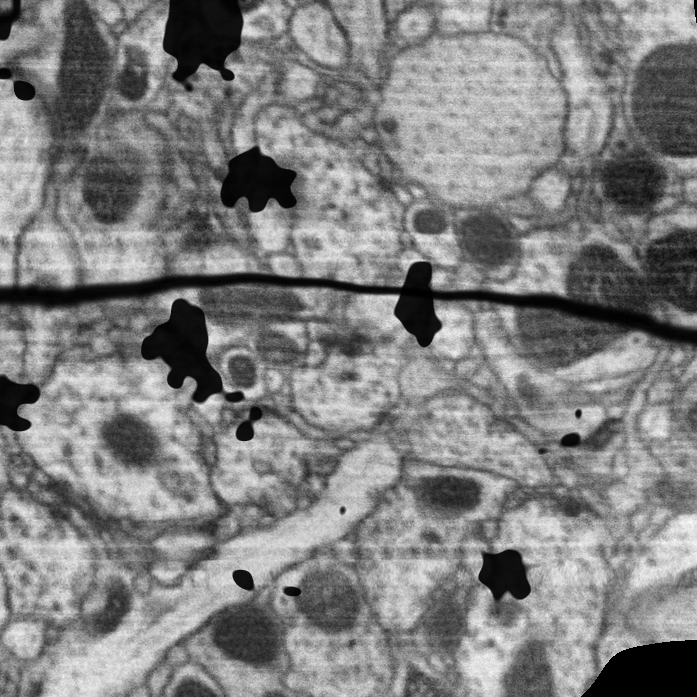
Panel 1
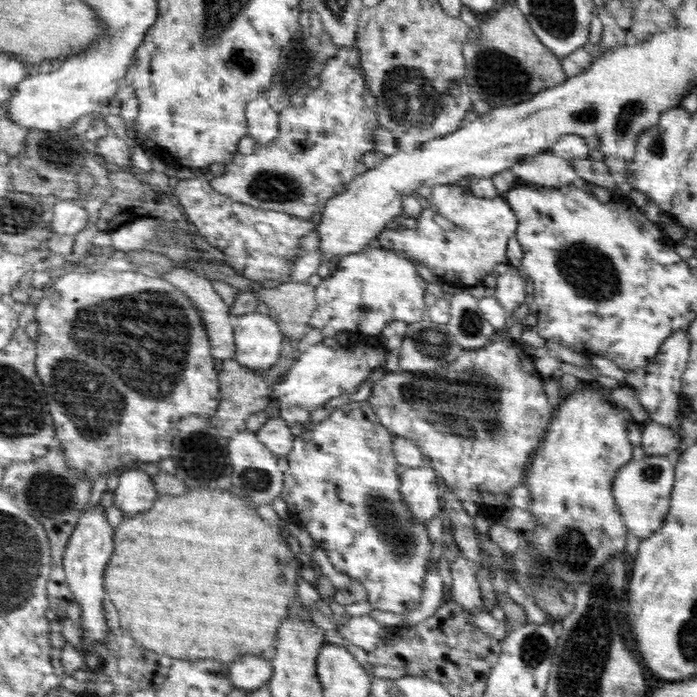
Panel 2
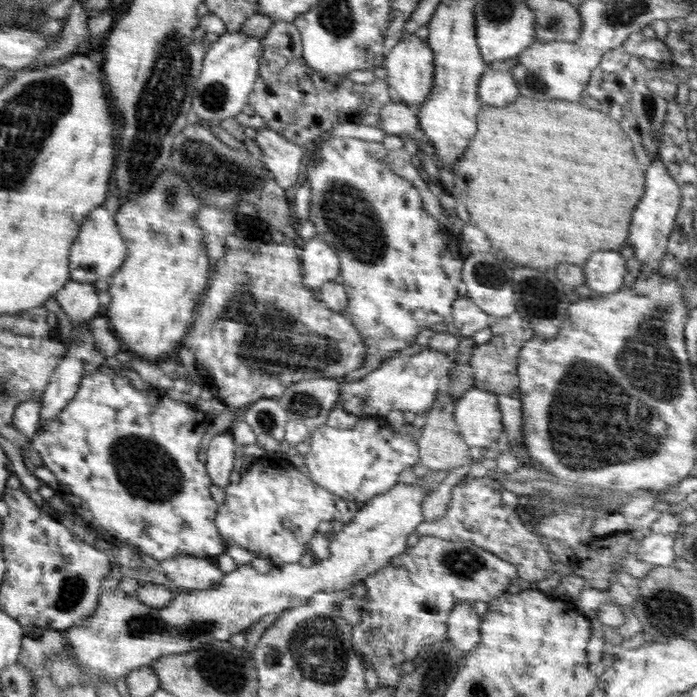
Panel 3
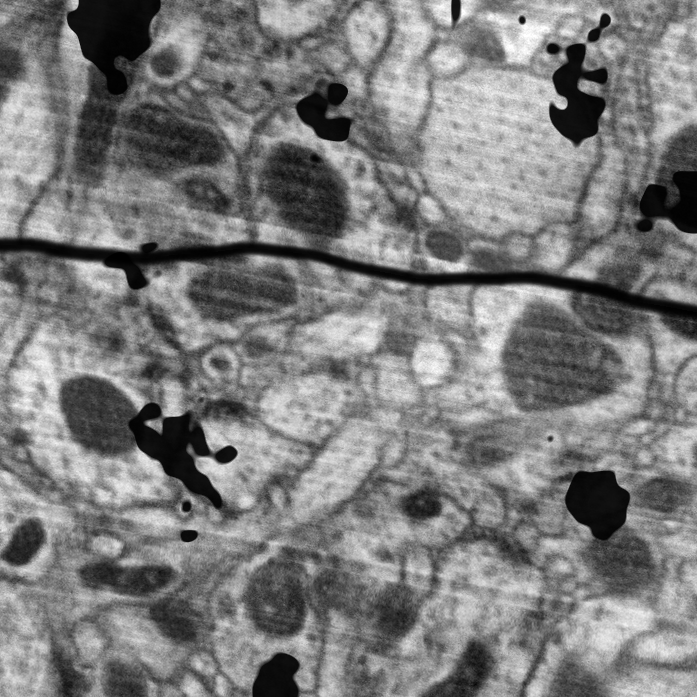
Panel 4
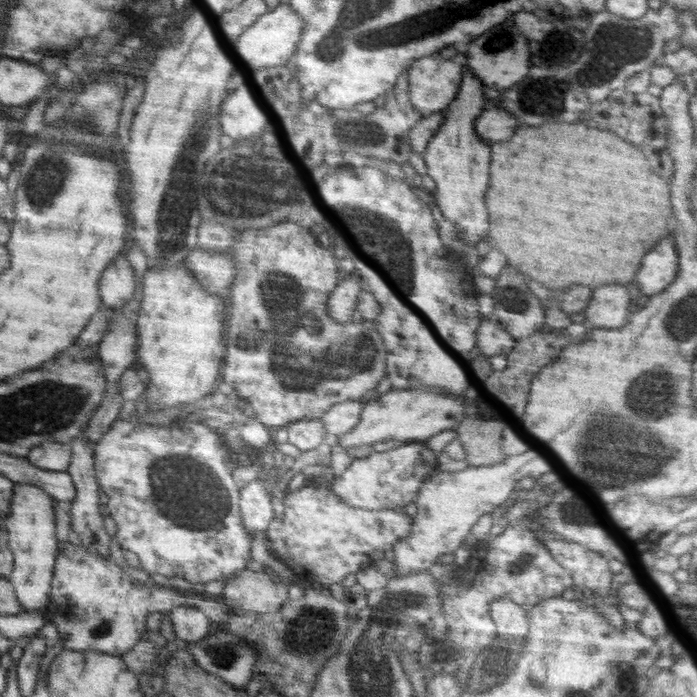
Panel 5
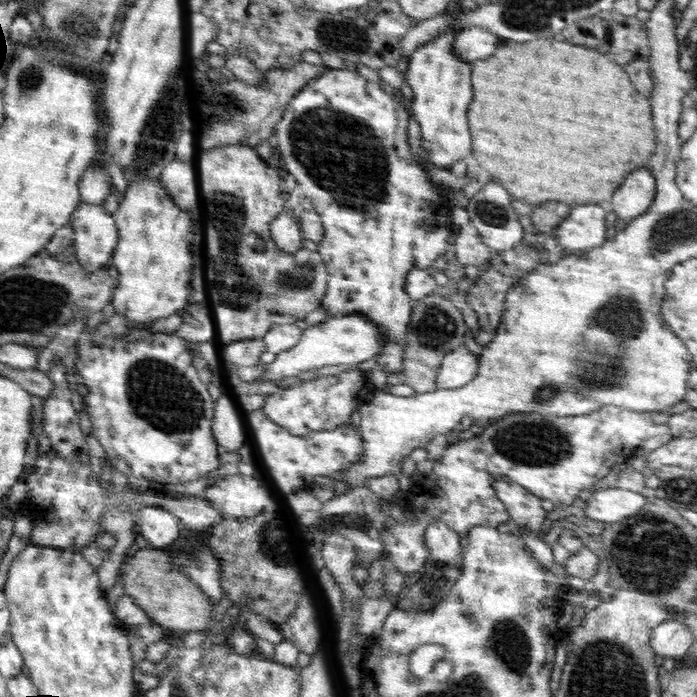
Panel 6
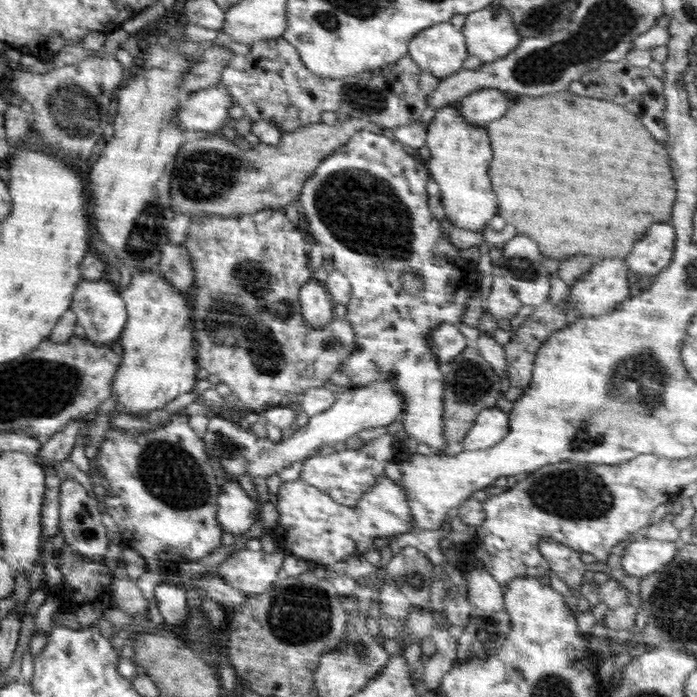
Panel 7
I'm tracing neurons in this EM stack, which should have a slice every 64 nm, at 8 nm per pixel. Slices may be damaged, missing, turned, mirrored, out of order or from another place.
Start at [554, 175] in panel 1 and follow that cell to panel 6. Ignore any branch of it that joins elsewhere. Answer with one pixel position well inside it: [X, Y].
[586, 228]

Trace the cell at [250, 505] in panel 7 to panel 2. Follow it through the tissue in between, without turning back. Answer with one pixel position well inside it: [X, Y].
[508, 289]

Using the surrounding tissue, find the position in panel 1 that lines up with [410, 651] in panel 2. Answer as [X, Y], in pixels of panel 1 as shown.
[254, 68]

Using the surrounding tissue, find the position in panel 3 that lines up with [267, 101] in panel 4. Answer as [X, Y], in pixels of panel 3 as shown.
[313, 134]

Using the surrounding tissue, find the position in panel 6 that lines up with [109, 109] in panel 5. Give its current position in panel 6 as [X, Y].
[98, 12]

